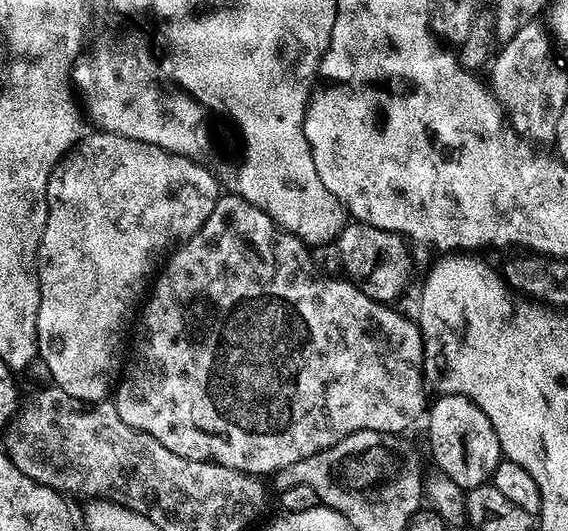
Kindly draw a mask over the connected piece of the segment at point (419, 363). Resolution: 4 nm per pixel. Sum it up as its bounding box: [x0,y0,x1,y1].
[114,194,425,474]

